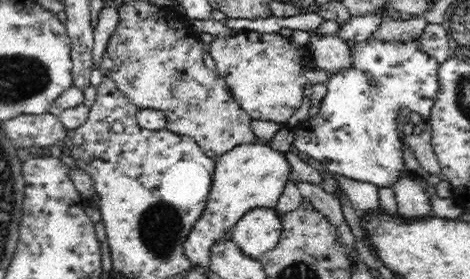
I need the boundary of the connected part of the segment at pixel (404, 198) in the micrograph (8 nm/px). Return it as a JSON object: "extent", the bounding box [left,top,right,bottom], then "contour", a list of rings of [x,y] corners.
{"extent":[392,172,432,219],"contour":[[[403,172],[403,178],[392,188],[398,204],[397,215],[404,219],[432,214],[429,194],[420,178]]]}

